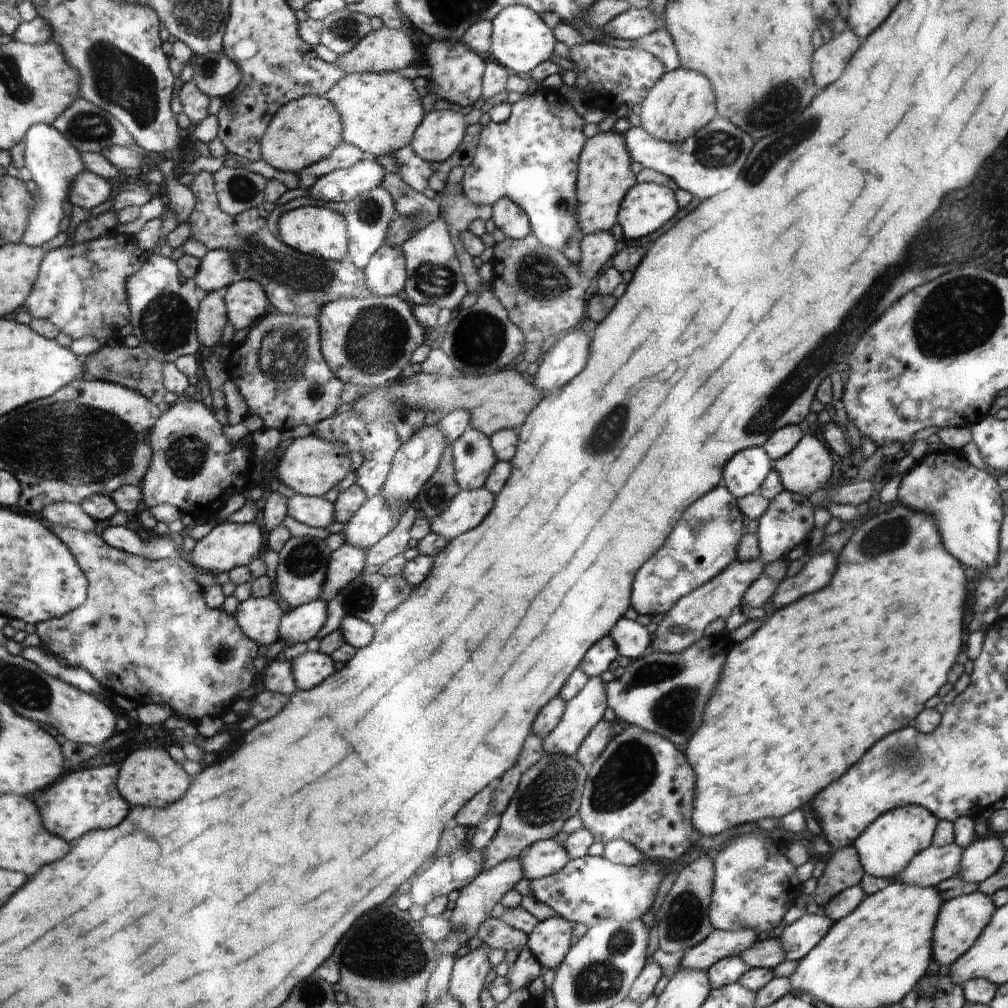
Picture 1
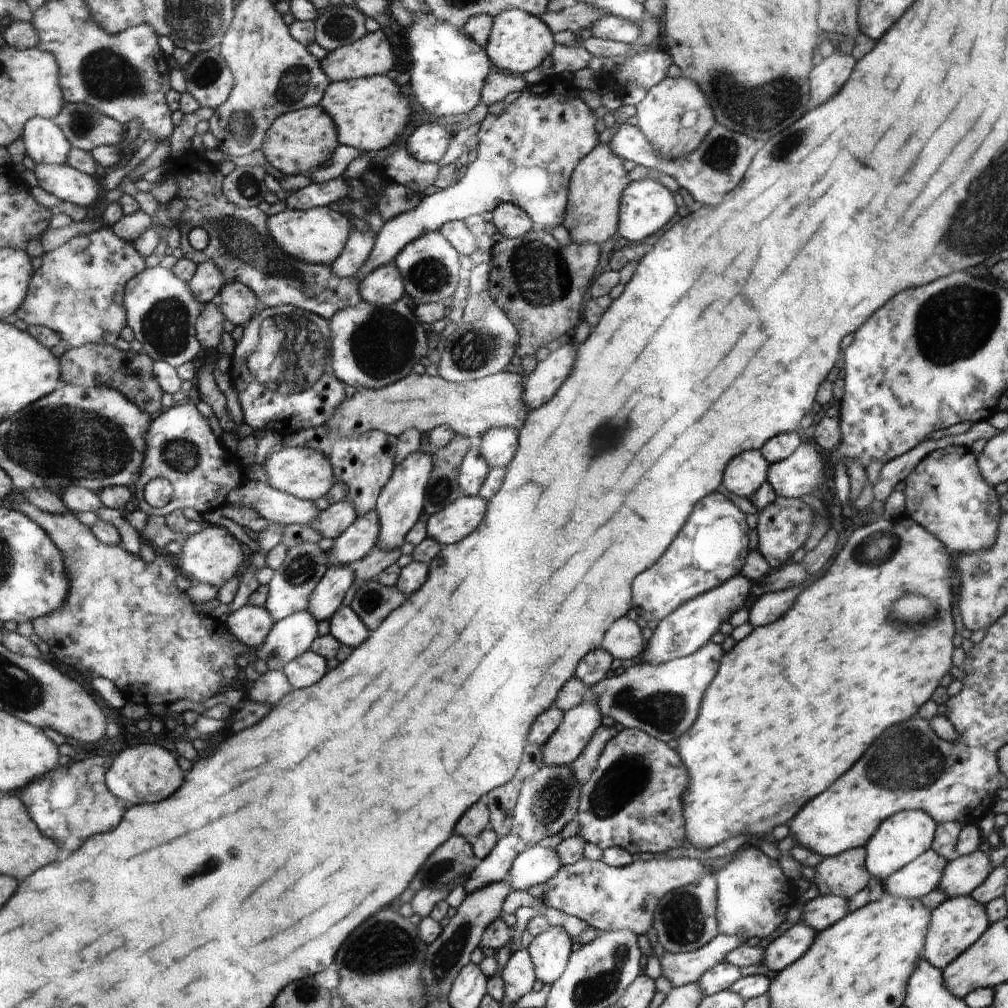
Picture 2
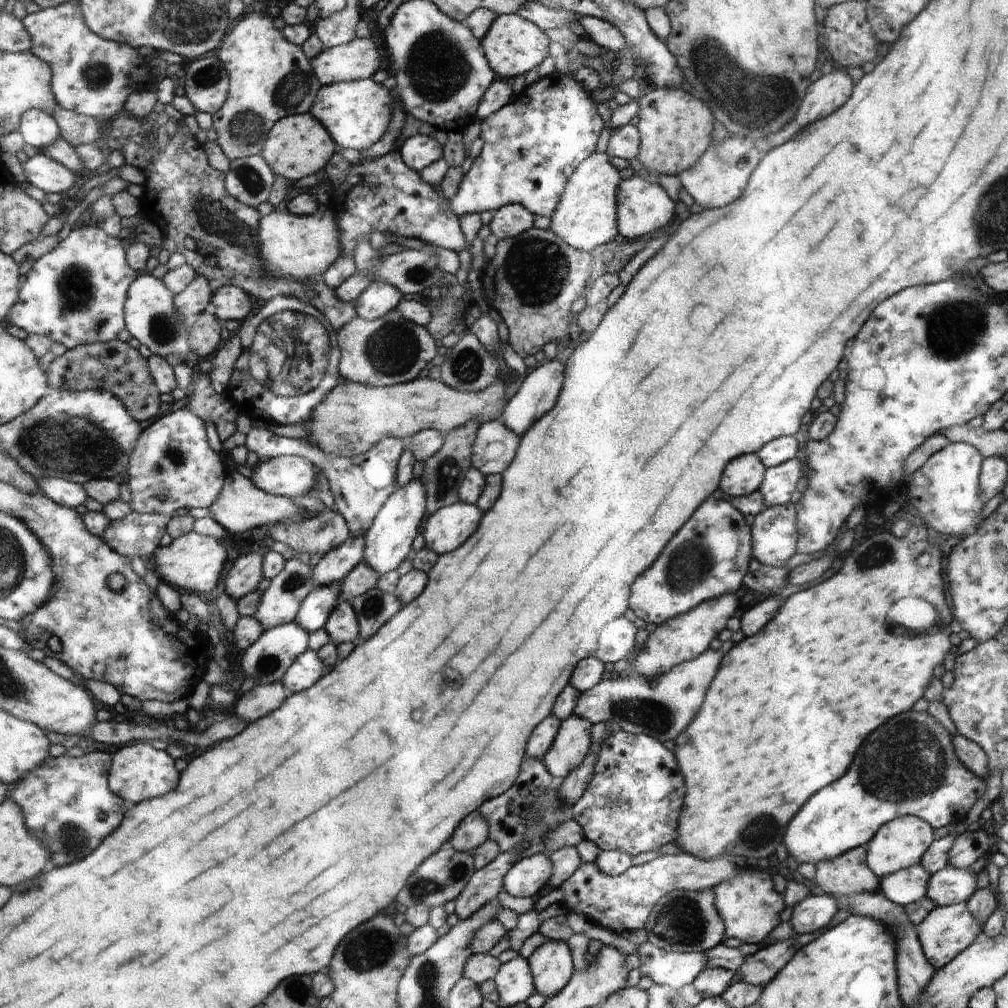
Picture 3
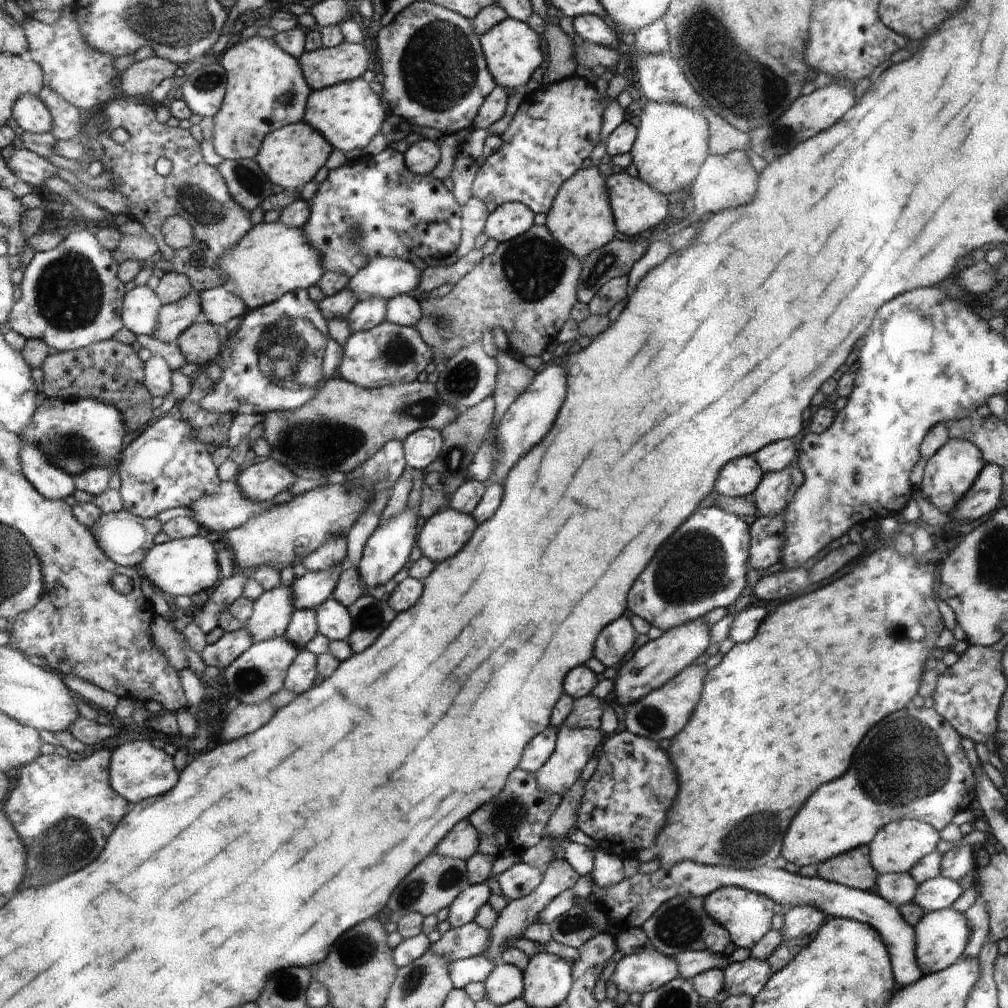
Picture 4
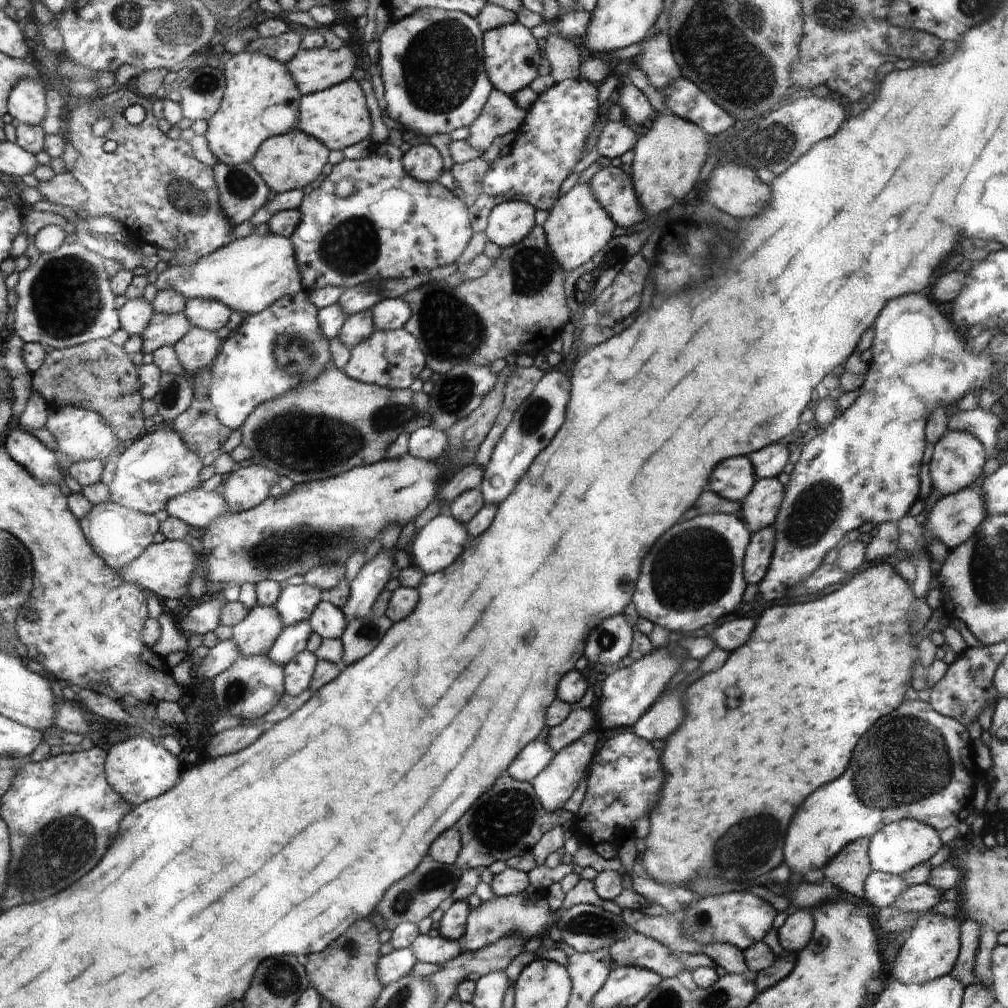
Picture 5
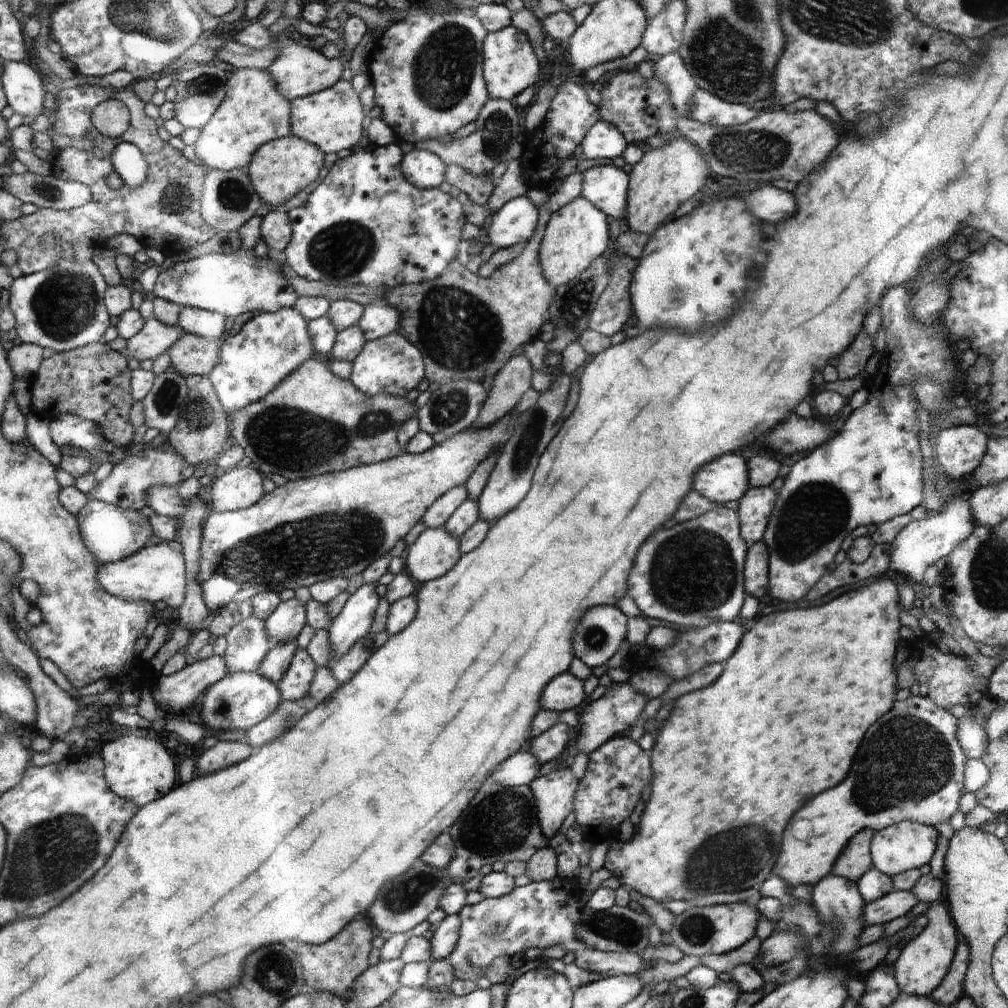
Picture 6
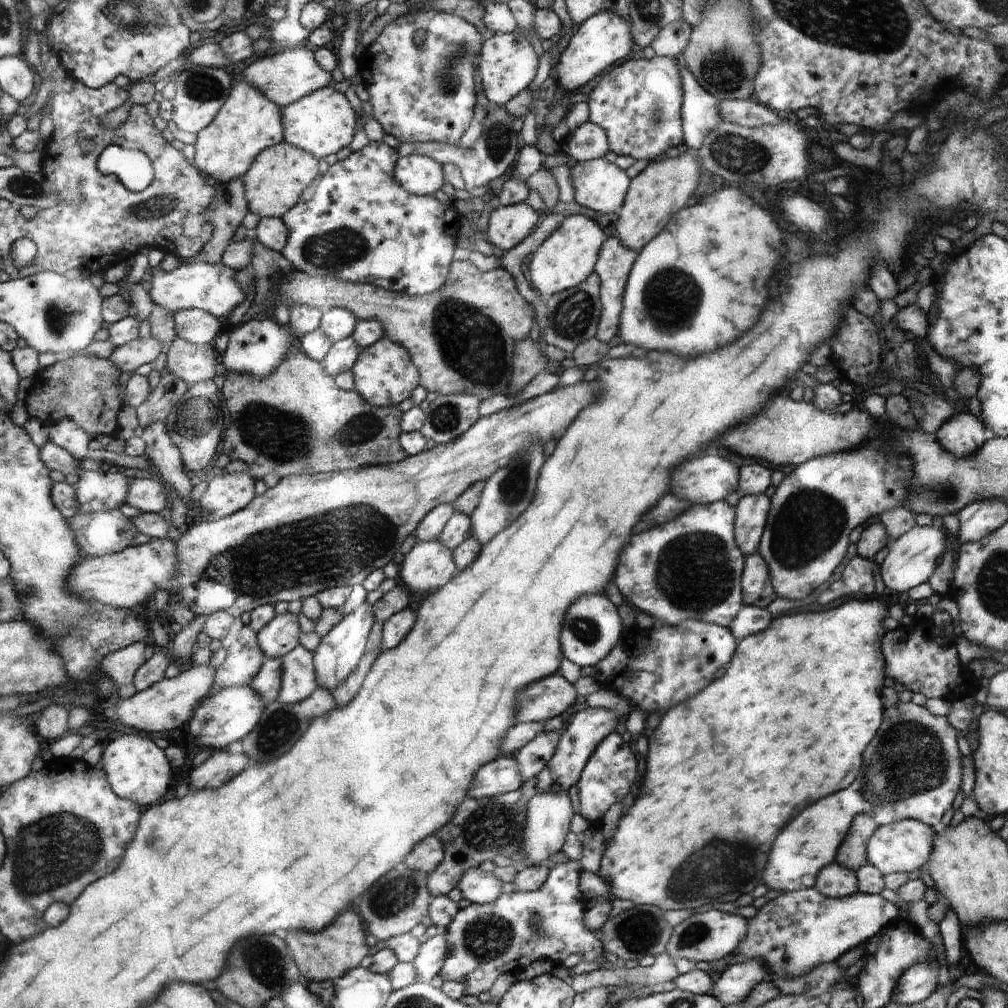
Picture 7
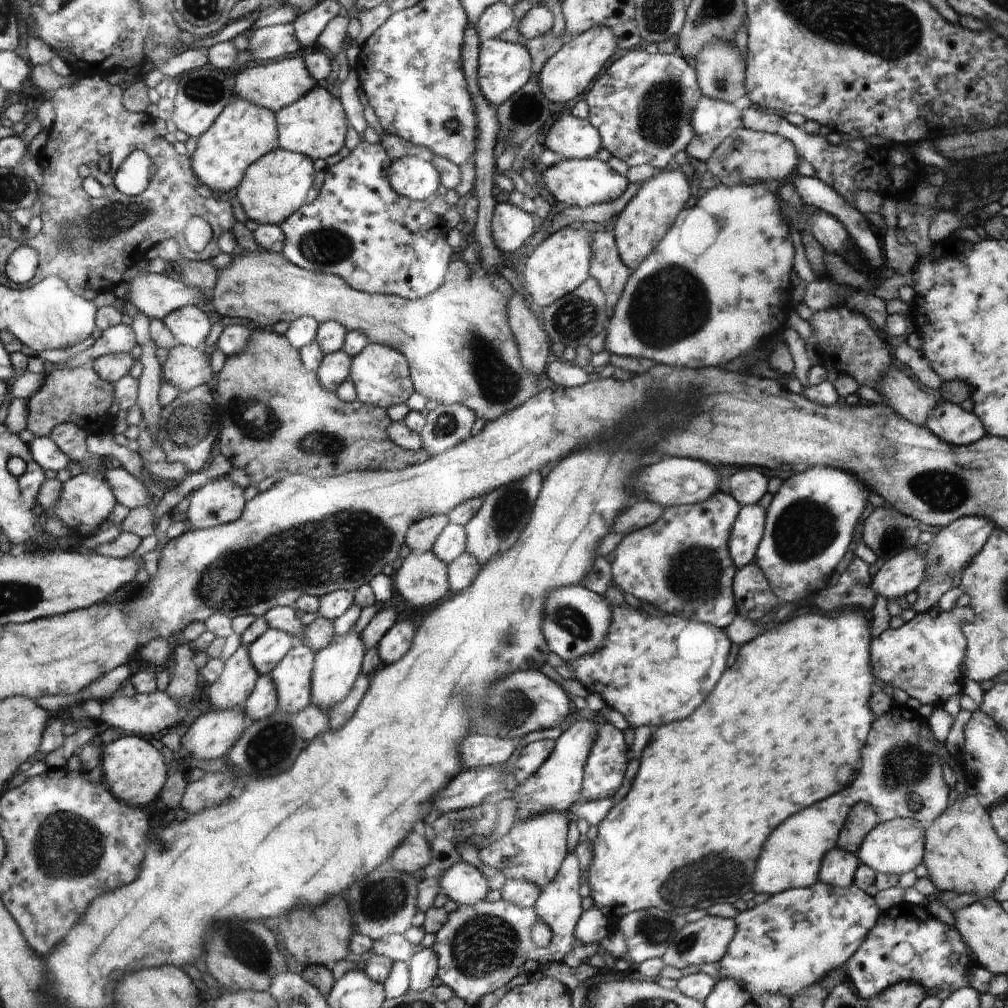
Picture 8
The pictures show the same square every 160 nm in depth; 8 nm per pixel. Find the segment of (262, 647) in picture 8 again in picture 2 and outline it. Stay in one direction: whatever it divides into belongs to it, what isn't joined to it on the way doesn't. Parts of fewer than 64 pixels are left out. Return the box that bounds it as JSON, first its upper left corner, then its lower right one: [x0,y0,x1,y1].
[327,510,380,567]

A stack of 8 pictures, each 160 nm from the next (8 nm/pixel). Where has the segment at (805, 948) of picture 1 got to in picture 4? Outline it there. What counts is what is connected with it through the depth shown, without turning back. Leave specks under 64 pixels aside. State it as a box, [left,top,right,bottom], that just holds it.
[721,957,773,1000]

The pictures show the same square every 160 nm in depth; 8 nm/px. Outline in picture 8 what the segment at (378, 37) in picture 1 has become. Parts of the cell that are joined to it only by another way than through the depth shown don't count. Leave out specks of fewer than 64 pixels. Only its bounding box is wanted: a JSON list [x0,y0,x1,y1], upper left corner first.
[233,56,317,113]

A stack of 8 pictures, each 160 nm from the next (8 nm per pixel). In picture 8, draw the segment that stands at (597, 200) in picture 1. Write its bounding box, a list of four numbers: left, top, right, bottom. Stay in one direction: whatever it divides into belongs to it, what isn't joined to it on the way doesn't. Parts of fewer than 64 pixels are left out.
[523,226,590,311]

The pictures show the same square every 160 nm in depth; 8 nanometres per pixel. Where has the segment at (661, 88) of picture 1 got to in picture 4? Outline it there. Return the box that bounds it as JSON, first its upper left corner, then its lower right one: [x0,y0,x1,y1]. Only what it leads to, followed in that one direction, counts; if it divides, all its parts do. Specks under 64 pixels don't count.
[629,101,711,196]

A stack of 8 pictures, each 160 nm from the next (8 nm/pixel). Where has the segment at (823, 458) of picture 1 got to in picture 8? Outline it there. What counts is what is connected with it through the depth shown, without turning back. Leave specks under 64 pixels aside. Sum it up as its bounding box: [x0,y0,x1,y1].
[729,503,768,568]

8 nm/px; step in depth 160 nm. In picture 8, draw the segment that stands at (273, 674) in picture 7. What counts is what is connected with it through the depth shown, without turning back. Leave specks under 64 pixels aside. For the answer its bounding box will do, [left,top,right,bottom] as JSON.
[241,674,277,723]

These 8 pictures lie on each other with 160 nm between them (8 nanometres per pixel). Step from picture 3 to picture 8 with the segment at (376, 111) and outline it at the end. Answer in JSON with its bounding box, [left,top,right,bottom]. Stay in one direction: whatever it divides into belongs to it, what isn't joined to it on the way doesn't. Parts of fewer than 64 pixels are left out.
[277,85,348,158]

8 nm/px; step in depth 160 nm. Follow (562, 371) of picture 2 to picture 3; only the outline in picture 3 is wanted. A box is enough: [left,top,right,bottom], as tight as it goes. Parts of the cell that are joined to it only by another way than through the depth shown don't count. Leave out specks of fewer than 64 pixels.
[500,359,564,437]

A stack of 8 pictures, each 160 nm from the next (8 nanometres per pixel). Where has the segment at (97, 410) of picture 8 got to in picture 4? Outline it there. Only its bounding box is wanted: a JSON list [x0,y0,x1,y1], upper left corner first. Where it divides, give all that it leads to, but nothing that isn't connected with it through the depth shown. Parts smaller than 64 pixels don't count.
[43,340,152,428]

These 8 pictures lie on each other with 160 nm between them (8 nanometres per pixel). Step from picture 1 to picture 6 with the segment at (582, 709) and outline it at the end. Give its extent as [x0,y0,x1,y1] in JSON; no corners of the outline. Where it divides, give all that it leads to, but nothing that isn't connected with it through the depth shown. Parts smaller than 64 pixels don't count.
[529,765,579,838]

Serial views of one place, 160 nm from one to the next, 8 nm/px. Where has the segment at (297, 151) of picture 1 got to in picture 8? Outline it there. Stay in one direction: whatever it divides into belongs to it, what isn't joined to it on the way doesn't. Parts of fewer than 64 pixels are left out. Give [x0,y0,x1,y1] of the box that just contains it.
[235,146,314,225]

